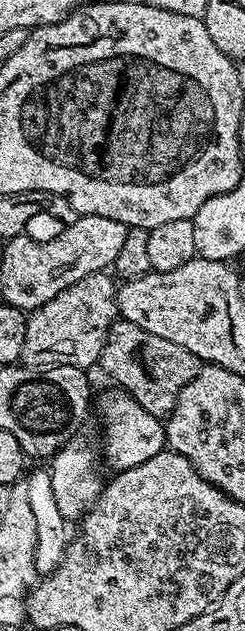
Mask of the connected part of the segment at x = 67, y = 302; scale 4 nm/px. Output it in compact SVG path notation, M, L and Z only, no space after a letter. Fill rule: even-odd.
M107 271L89 273L89 277L81 277L77 285L61 289L61 293L53 297L53 301L45 301L45 305L30 312L25 325L25 346L21 348L22 366L36 369L94 368L101 357L105 337L119 315L119 306L115 300L116 290L116 280Z

